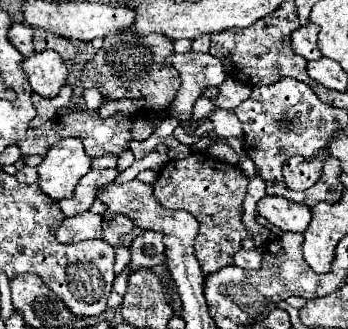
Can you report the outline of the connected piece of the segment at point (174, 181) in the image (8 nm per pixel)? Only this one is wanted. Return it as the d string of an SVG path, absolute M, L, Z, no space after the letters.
M192 153L186 159L168 161L168 165L162 167L158 179L166 179L166 181L156 183L156 187L154 187L156 201L166 209L184 209L190 215L194 215L196 221L200 223L200 231L198 231L198 235L194 239L194 255L196 255L202 271L206 275L210 275L210 273L214 273L214 271L218 271L222 267L232 265L234 255L242 249L242 241L246 237L252 237L252 231L246 229L246 225L242 223L242 201L244 201L246 191L248 191L248 177L242 173L242 169L238 165L212 159L210 155Z

